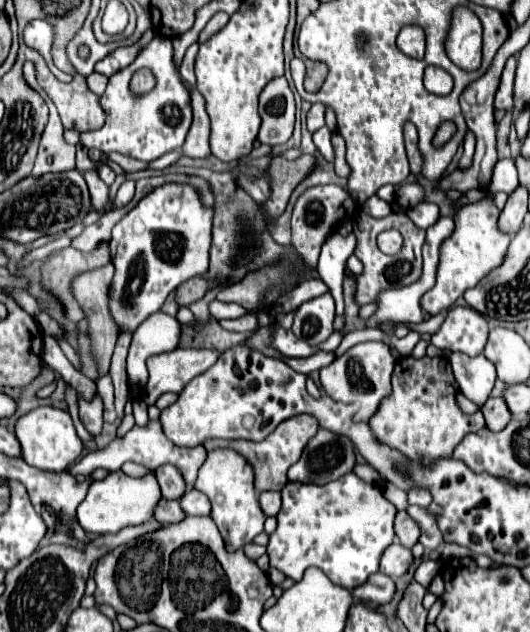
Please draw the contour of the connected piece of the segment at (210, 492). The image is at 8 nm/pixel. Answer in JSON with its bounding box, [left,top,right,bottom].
[194,449,266,551]

